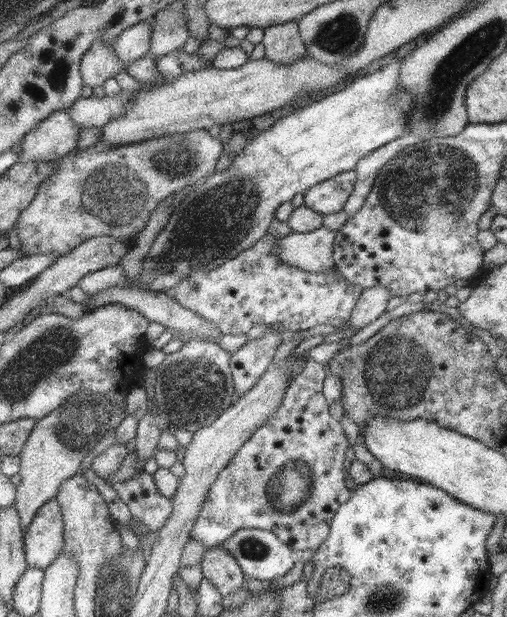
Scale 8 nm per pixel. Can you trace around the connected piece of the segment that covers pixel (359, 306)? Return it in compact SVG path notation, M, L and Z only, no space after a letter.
M375 285L375 287L362 288L355 306L349 314L349 329L361 329L385 311L387 300L391 297L389 289Z

